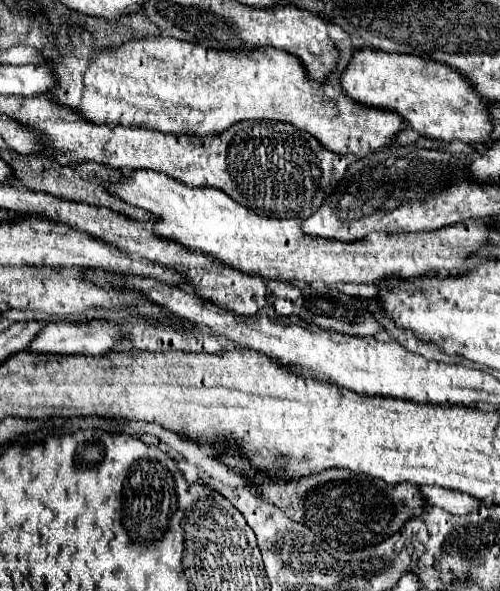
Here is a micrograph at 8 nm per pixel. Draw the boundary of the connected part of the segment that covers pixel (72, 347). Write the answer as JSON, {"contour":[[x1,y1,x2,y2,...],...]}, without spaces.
{"contour":[[93,321,89,325,49,323,29,343,27,351,37,355,103,355,119,343,113,325]]}

